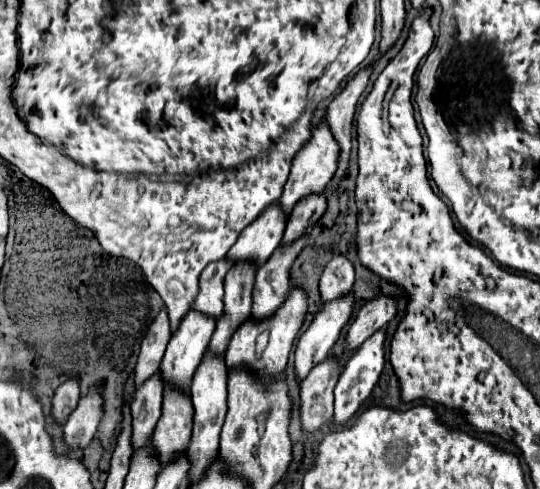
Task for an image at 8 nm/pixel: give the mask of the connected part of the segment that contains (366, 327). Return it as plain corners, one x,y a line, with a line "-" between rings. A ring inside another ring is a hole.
381,294
373,300
369,300
353,320
347,344
351,350
359,348
371,334
375,334
379,328
383,328
387,322
391,322
397,314
397,300
391,294

